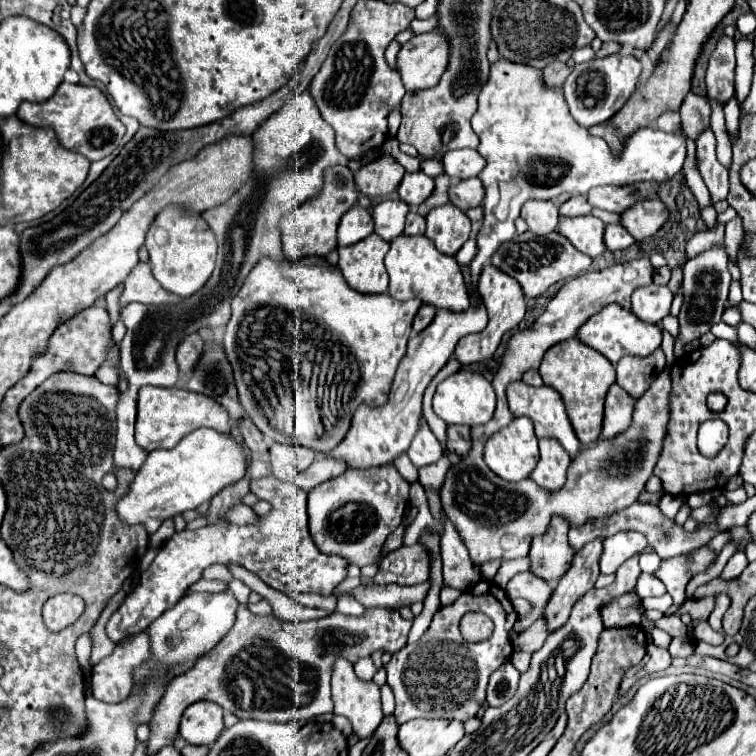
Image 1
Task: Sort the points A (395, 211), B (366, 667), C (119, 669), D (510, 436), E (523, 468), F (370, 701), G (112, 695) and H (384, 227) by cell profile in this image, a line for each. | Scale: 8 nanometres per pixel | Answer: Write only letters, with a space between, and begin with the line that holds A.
A H
B
C G
D E
F

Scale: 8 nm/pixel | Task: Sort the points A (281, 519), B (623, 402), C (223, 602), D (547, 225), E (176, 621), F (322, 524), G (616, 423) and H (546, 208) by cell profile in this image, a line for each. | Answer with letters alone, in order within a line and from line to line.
A
B G
C E
D H
F

